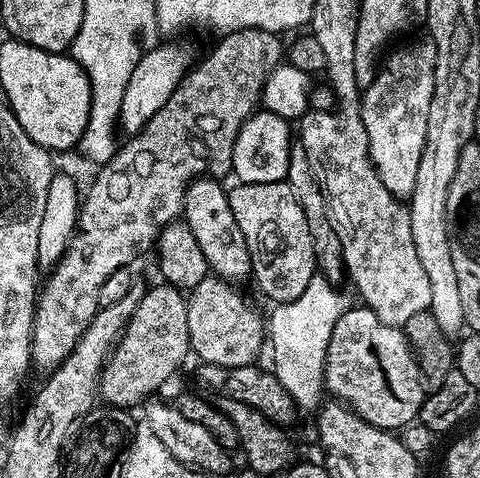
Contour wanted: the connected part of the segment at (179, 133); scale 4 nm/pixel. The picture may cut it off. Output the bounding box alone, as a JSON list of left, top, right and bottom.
[31,27,285,373]

